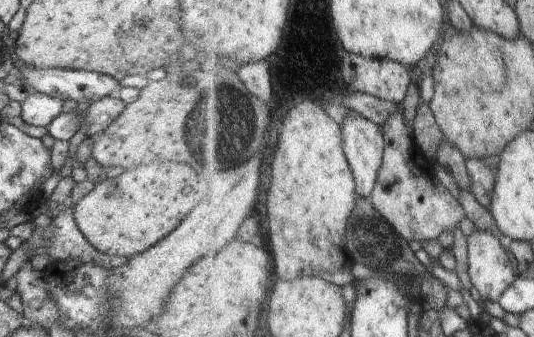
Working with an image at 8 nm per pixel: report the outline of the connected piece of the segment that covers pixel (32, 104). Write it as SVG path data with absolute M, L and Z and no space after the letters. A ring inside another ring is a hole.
M30 92L21 105L20 117L30 125L47 127L63 112L62 104L63 101L57 97L50 97L42 92Z

